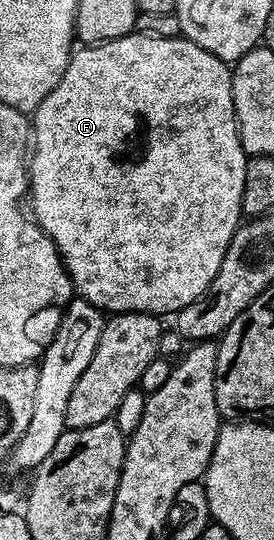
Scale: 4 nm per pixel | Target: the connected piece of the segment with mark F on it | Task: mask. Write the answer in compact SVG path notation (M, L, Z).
M134 32L124 34L121 38L116 38L110 42L98 42L96 44L86 45L85 50L78 49L72 55L67 64L67 68L63 72L63 76L59 80L59 84L55 84L55 88L51 88L51 92L43 100L43 104L39 104L37 109L31 115L31 157L28 159L29 168L29 188L27 191L27 202L33 205L31 210L32 217L35 219L41 230L47 237L53 240L55 248L59 252L59 256L65 265L65 271L68 272L69 278L73 281L73 289L80 297L85 298L91 304L95 304L95 308L99 308L103 312L110 315L115 314L132 314L134 316L144 316L147 314L155 314L158 316L176 315L178 310L182 310L187 304L194 302L199 296L203 296L203 292L211 284L211 280L215 280L215 272L219 272L219 264L223 264L223 256L227 252L227 244L231 244L231 236L235 236L237 227L243 221L241 212L241 201L243 200L243 184L245 183L245 164L247 155L241 137L237 134L237 117L235 116L235 104L233 103L233 72L232 69L223 60L219 60L219 56L215 56L211 52L207 52L203 48L199 48L199 44L195 44L190 38L184 36L175 38L154 37L149 33Z

